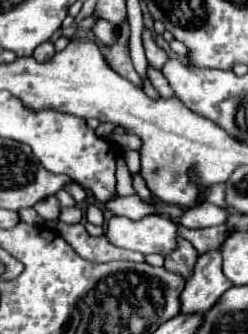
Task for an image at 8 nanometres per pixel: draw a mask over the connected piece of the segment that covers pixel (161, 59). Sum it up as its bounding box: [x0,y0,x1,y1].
[142,30,168,68]

